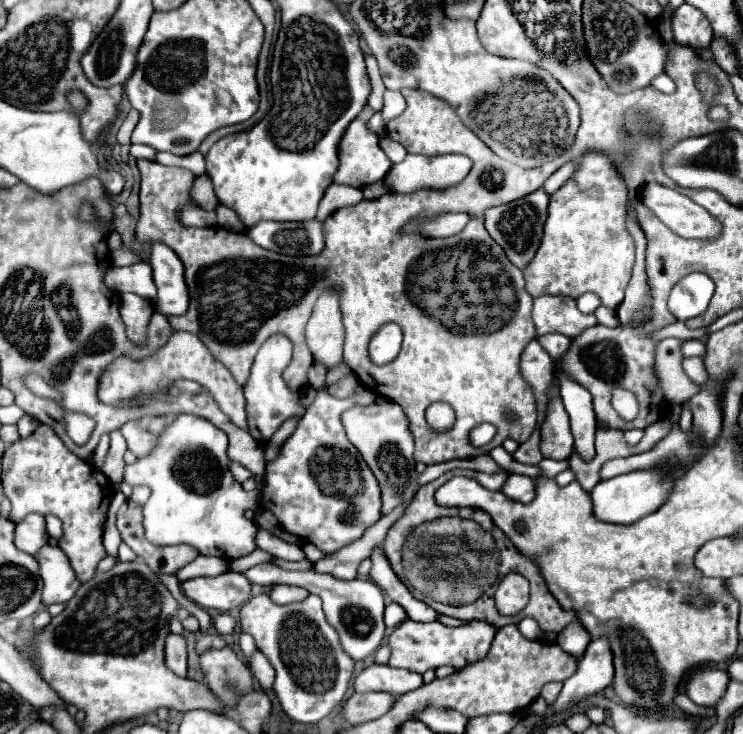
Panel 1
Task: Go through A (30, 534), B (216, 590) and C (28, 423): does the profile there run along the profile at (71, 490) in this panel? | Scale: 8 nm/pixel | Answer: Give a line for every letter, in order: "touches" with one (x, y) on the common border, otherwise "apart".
A: touches (28, 514)
B: apart
C: touches (32, 432)

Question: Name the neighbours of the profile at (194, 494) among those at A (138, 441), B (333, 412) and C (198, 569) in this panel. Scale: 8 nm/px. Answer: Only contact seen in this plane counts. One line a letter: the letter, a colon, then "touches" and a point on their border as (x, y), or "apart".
A: touches (152, 451)
B: touches (259, 498)
C: touches (216, 555)

